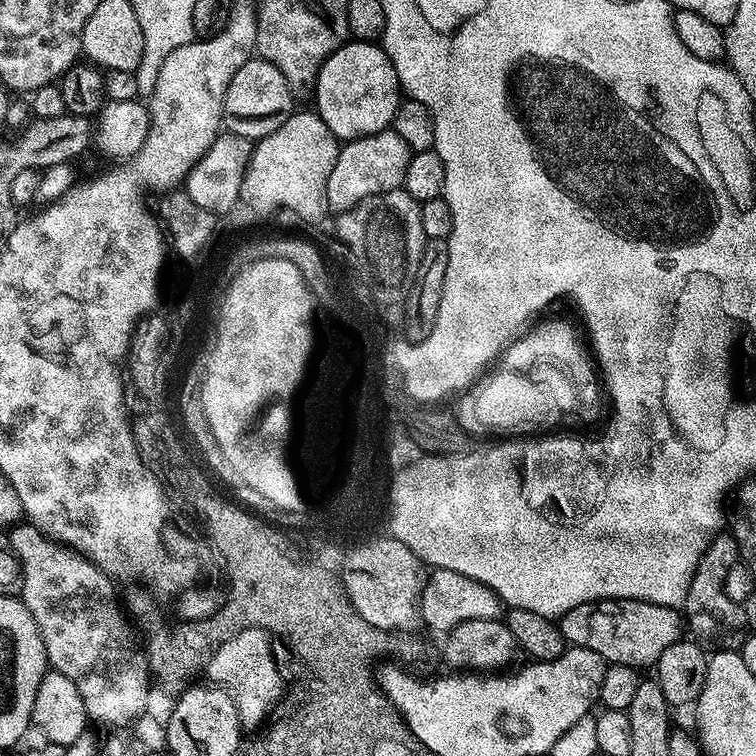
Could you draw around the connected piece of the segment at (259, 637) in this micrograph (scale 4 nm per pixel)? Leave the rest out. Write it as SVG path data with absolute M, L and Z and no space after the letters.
M244 629L222 644L206 664L206 674L213 679L211 681L224 687L234 700L245 729L258 725L278 696L276 687L280 684L280 668L272 657L269 641L269 635L260 629Z

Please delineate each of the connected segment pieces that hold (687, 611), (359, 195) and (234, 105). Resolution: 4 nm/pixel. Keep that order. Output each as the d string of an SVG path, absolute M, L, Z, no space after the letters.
M721 531L719 536L714 537L710 546L702 554L696 569L692 571L688 593L682 605L683 615L686 617L686 628L701 645L708 643L716 644L720 650L738 650L748 639L750 632L746 622L746 614L741 605L734 603L724 593L726 586L726 574L735 564L741 563L740 547L731 531Z
M391 130L347 141L334 162L334 170L330 170L330 179L326 181L329 209L339 214L358 206L358 202L371 196L403 189L406 166L410 166L412 154L406 142L402 142L402 138L398 138L398 134Z
M259 58L248 60L238 70L238 74L230 78L230 86L226 86L223 127L234 135L245 136L253 142L268 136L292 116L292 92L294 86L286 74L278 70L278 66Z

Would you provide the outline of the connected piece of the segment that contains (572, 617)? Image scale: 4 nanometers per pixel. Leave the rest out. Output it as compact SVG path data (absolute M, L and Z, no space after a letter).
M595 600L579 604L558 620L560 633L573 648L594 650L608 664L621 664L637 670L655 665L662 650L682 636L682 616L677 609L645 600Z

